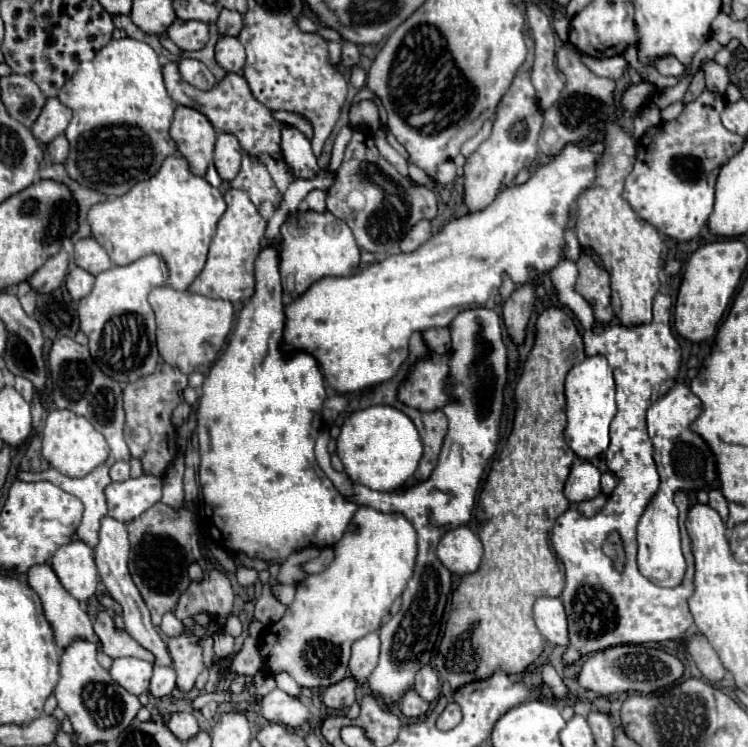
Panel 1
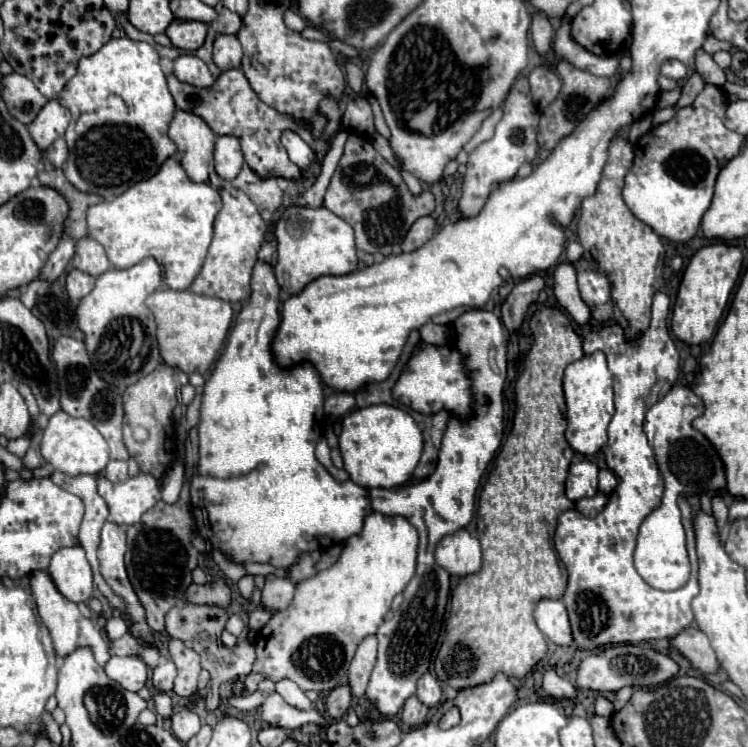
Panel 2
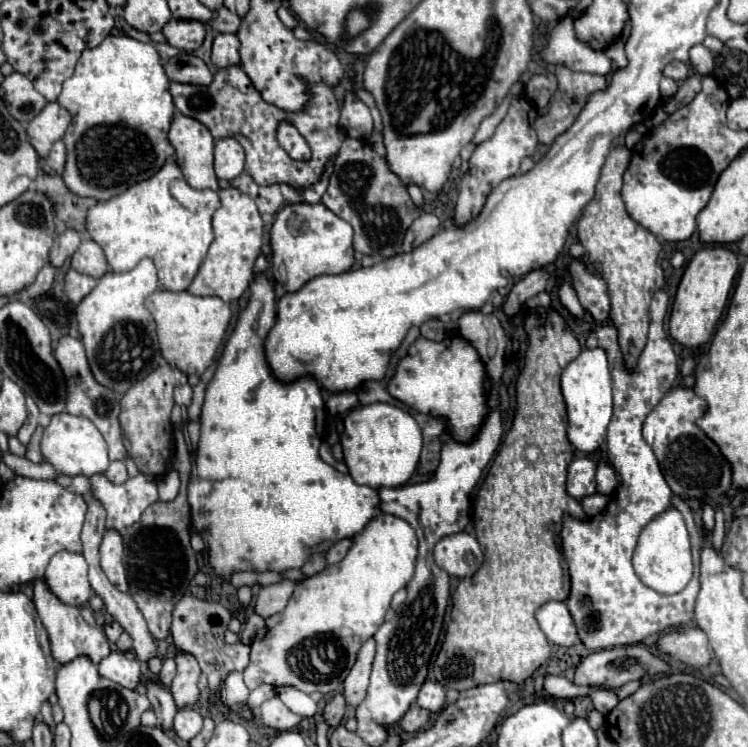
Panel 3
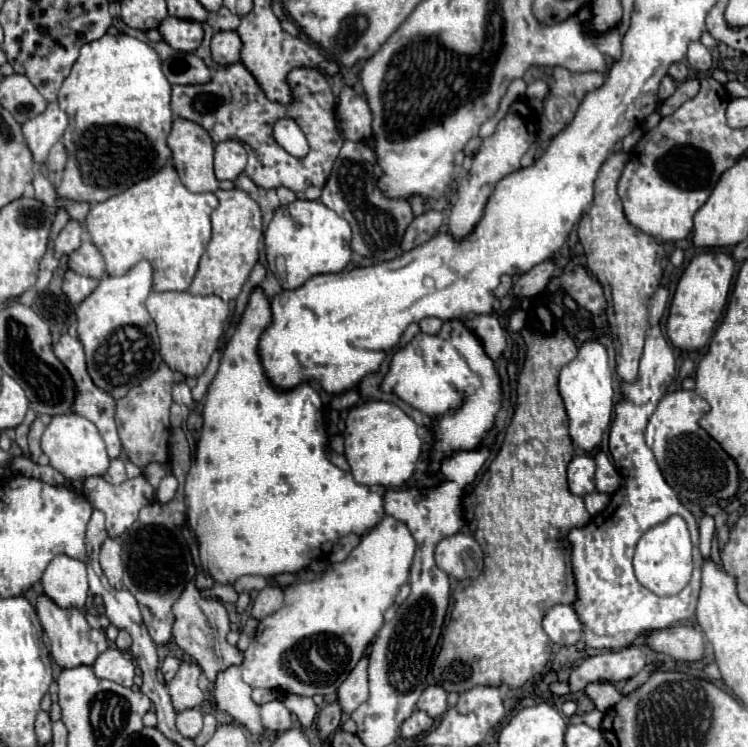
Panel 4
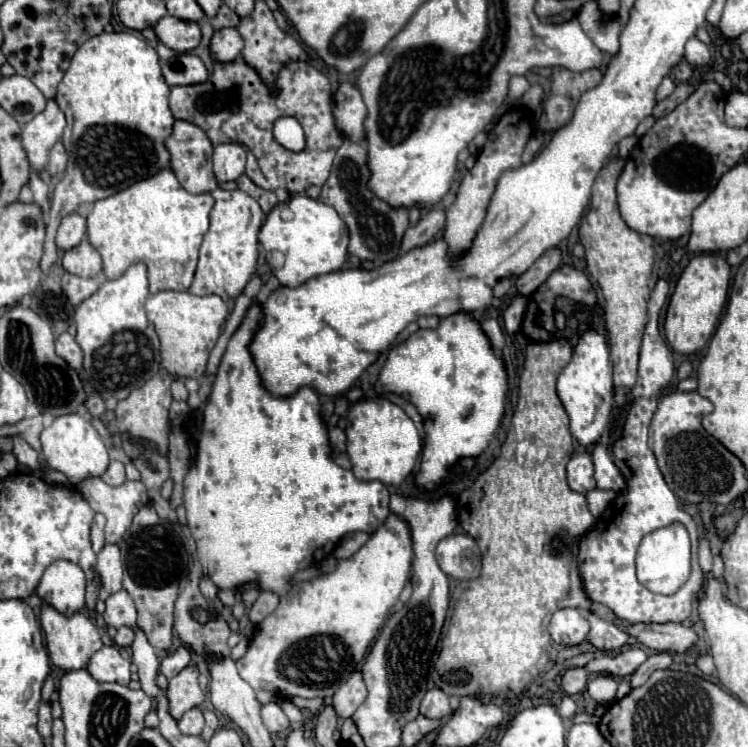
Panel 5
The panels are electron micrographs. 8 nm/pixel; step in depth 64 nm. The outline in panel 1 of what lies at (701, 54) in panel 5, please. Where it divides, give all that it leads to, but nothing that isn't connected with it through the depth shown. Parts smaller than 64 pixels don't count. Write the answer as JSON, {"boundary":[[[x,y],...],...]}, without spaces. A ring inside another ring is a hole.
{"boundary":[[[706,60],[700,64],[700,70],[704,72],[706,88],[710,92],[718,92],[718,94],[726,92],[726,86],[730,84],[730,80],[728,80],[728,70],[724,66],[716,64],[714,60]]]}

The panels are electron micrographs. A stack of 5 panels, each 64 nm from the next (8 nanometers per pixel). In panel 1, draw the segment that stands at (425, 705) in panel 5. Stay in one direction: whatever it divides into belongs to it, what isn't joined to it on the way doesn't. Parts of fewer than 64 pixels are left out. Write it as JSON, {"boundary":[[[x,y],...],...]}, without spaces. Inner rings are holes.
{"boundary":[[[424,666],[424,668],[416,674],[414,690],[416,690],[426,702],[438,700],[438,696],[440,696],[440,680],[438,680],[438,674],[436,674],[430,666]]]}

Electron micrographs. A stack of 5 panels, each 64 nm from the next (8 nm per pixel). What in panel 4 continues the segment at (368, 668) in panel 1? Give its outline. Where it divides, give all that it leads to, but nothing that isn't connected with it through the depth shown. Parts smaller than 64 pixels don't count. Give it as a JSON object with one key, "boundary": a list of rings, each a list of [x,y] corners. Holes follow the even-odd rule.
{"boundary":[[[370,646],[366,650],[366,654],[362,656],[362,660],[356,664],[356,668],[350,672],[350,676],[342,682],[342,686],[338,688],[338,704],[342,708],[342,712],[352,714],[366,698],[368,698],[368,654],[370,654]]]}

